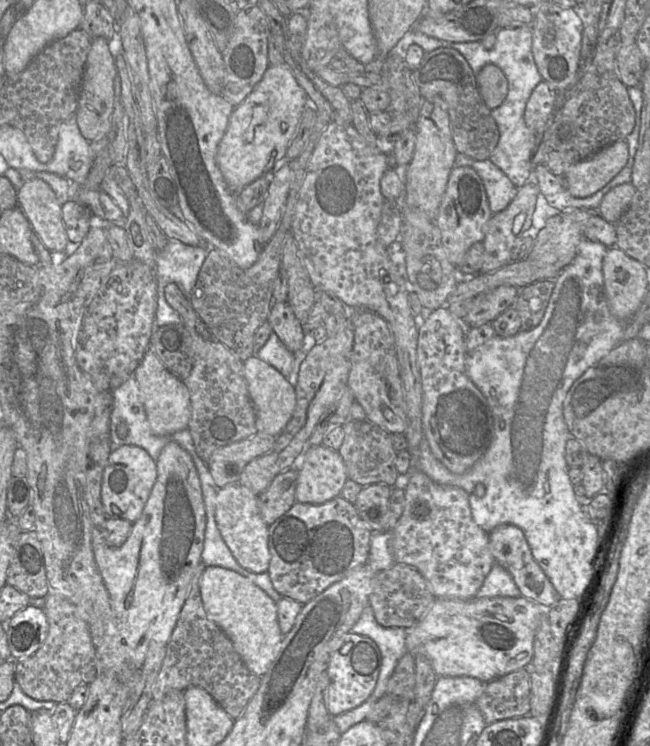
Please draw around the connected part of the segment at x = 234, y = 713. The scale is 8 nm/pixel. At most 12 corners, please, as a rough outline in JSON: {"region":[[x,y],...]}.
{"region":[[192,576],[153,700],[206,690],[235,721],[258,691]]}

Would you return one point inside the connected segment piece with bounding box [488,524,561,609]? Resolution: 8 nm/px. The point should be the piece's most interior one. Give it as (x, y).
(508, 545)

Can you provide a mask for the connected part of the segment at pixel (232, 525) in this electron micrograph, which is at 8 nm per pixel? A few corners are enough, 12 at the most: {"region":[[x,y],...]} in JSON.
{"region":[[220,488],[215,519],[239,565],[267,573],[268,526],[259,497]]}

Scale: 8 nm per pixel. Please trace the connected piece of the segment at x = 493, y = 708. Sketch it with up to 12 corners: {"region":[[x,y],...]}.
{"region":[[527,669],[485,683],[486,724],[530,713]]}

